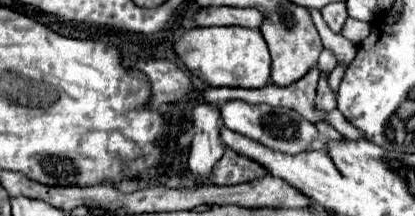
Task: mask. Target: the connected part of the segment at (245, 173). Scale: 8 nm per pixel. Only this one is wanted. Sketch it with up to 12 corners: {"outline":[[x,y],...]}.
{"outline":[[225,147],[213,167],[213,183],[237,185],[269,171]]}

